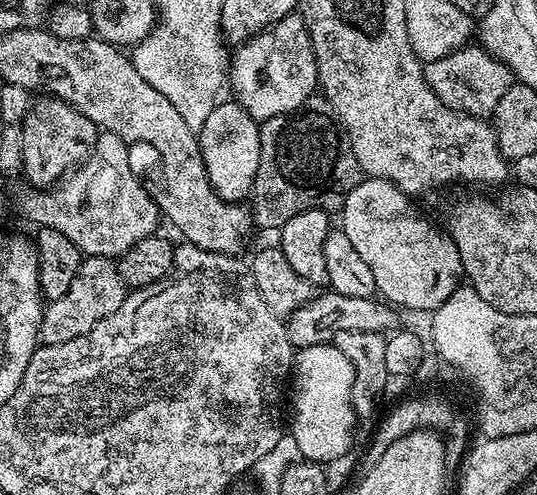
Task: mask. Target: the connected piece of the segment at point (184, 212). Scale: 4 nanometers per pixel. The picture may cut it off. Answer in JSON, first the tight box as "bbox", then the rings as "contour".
{"bbox":[39,29,253,255],"contour":[[[50,29],[39,31],[39,92],[57,97],[68,102],[74,110],[81,112],[100,131],[115,134],[128,144],[144,142],[159,153],[163,161],[163,178],[167,181],[168,198],[158,199],[159,208],[164,219],[167,218],[179,229],[180,239],[191,242],[197,248],[205,248],[218,254],[238,255],[239,249],[247,242],[253,231],[253,214],[246,205],[238,202],[226,202],[217,196],[213,184],[209,184],[209,176],[205,164],[201,160],[201,150],[196,131],[185,124],[185,119],[153,84],[141,80],[137,68],[133,68],[130,57],[120,47],[110,46],[98,36],[85,39],[59,39]]]}

